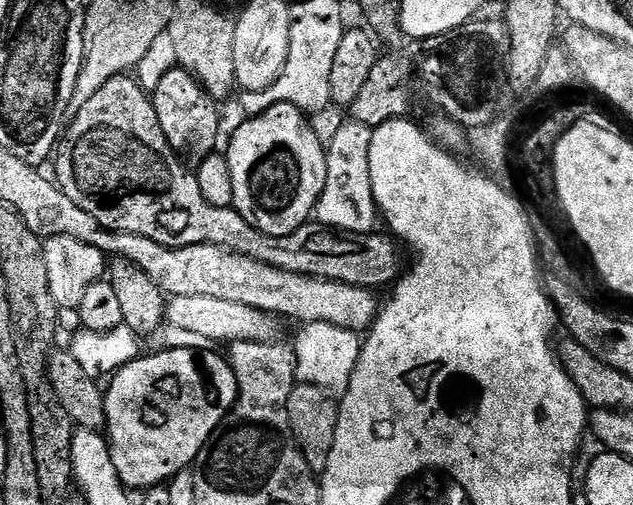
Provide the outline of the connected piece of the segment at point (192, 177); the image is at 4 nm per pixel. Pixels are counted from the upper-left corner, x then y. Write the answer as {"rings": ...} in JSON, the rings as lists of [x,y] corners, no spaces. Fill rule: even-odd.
{"rings":[[[123,76],[108,80],[108,84],[104,84],[104,88],[100,88],[100,92],[96,92],[96,96],[92,96],[92,100],[88,100],[88,104],[84,104],[84,108],[73,115],[57,147],[53,166],[55,165],[54,170],[58,173],[58,189],[66,193],[68,200],[84,208],[84,212],[88,212],[88,216],[95,218],[106,230],[148,236],[148,240],[156,240],[156,244],[171,246],[174,250],[205,242],[213,246],[224,246],[252,260],[260,260],[272,268],[323,278],[326,282],[379,288],[378,286],[386,285],[389,287],[399,277],[400,246],[393,237],[385,233],[378,234],[379,232],[347,234],[321,224],[301,226],[288,236],[268,236],[252,228],[252,224],[248,224],[248,220],[244,220],[244,216],[240,216],[237,210],[212,208],[212,204],[208,204],[208,200],[204,200],[204,195],[200,192],[197,173],[190,171],[189,174],[185,164],[178,158],[181,158],[179,151],[170,147],[164,136],[164,128],[160,128],[160,120],[156,120],[156,108],[151,95],[133,77]]]}

